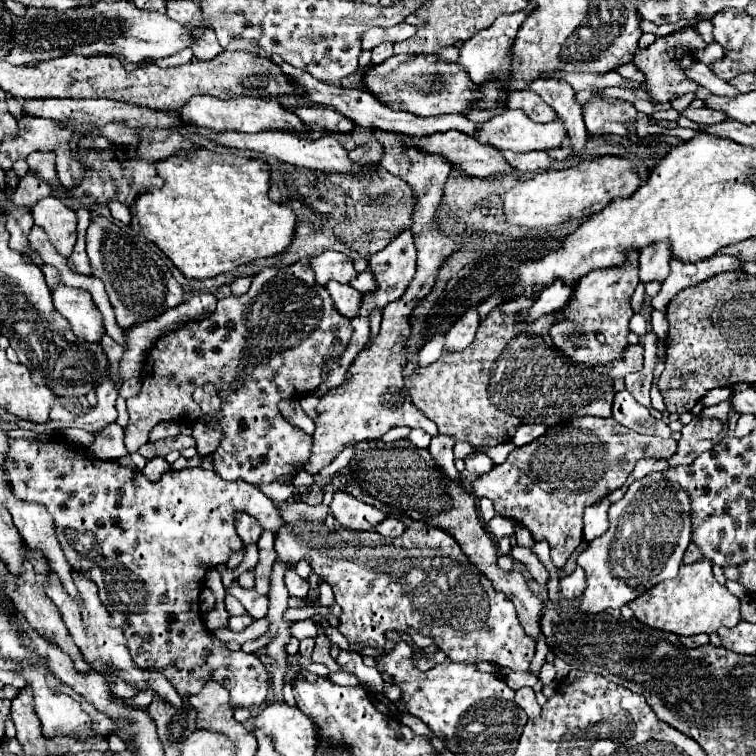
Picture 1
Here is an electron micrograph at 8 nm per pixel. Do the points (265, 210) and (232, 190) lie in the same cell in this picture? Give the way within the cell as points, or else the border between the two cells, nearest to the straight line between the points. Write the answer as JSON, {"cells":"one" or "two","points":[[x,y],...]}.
{"cells":"one","points":[[262,211],[244,205]]}

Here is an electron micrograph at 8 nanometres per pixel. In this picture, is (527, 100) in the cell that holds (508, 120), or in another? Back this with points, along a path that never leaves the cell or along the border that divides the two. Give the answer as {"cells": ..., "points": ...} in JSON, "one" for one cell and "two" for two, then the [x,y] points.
{"cells":"two","points":[[506,108],[510,110],[523,110],[527,114],[527,117],[535,121],[535,123],[550,123],[551,121],[554,121],[558,118]]}

